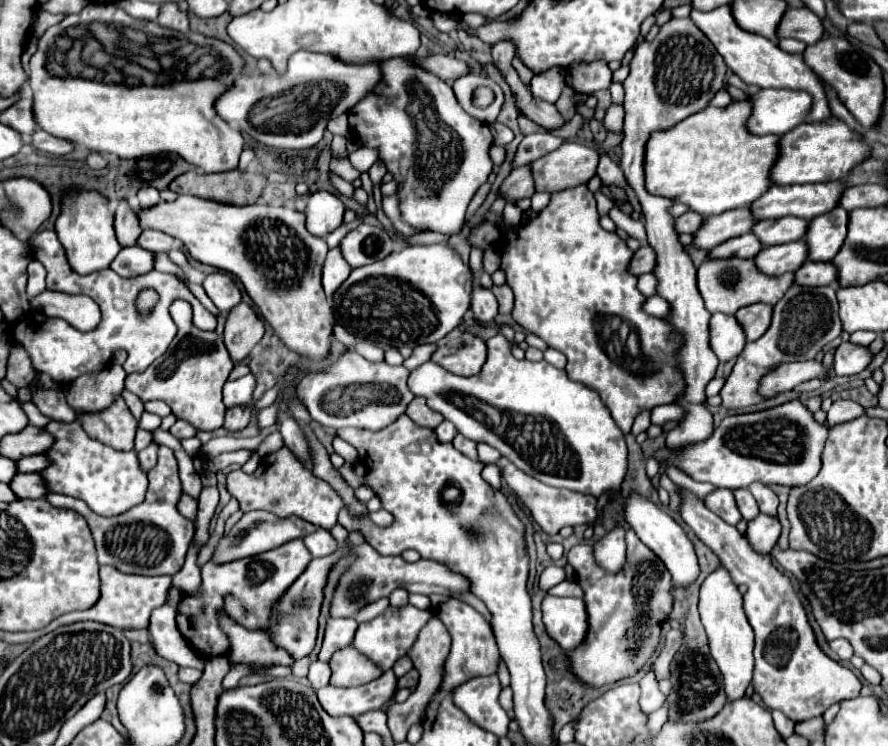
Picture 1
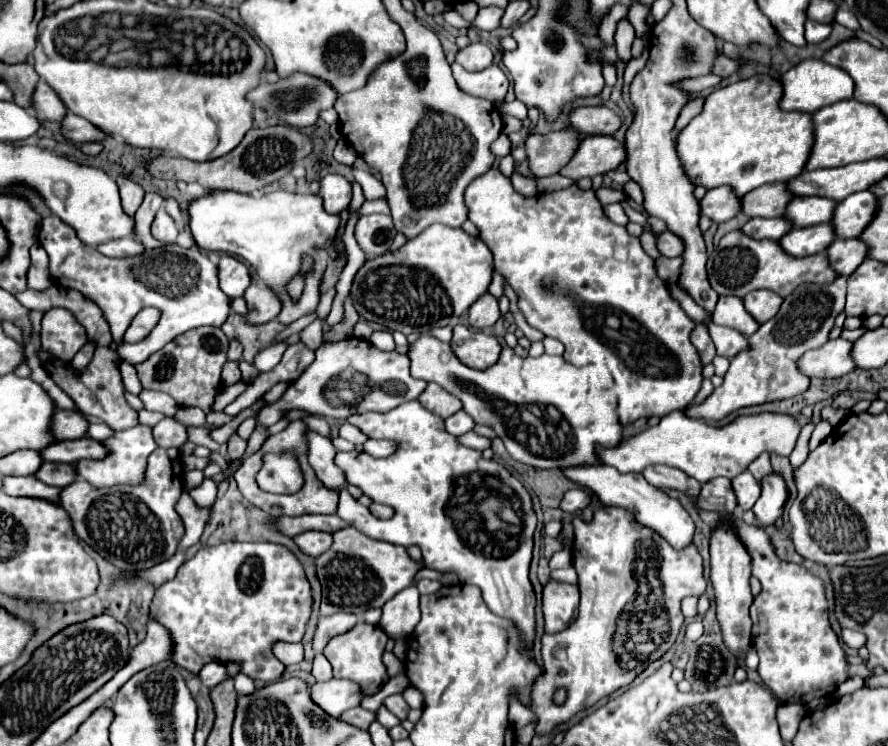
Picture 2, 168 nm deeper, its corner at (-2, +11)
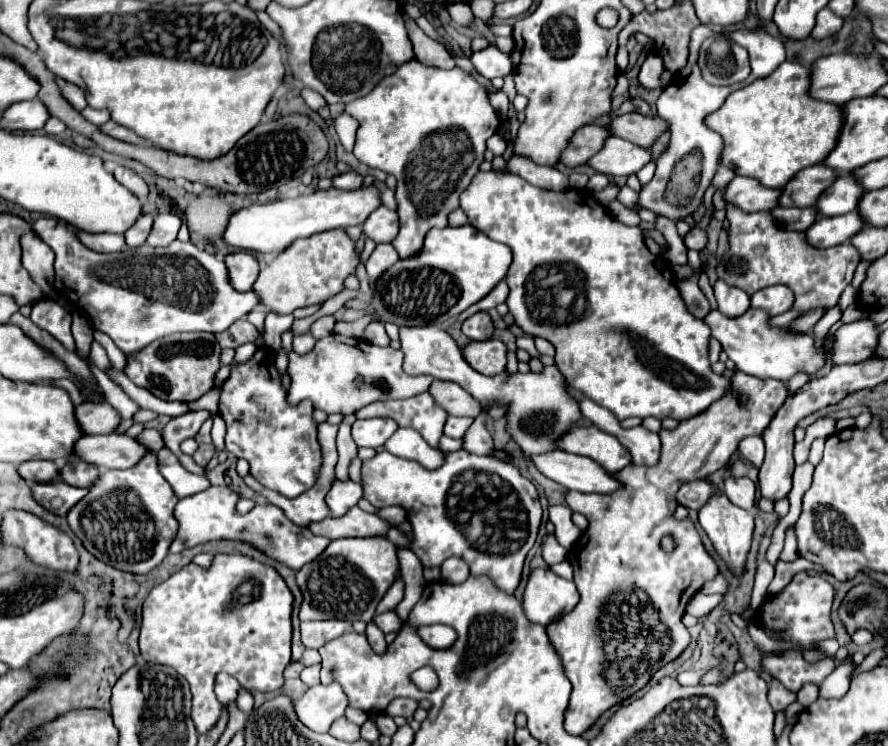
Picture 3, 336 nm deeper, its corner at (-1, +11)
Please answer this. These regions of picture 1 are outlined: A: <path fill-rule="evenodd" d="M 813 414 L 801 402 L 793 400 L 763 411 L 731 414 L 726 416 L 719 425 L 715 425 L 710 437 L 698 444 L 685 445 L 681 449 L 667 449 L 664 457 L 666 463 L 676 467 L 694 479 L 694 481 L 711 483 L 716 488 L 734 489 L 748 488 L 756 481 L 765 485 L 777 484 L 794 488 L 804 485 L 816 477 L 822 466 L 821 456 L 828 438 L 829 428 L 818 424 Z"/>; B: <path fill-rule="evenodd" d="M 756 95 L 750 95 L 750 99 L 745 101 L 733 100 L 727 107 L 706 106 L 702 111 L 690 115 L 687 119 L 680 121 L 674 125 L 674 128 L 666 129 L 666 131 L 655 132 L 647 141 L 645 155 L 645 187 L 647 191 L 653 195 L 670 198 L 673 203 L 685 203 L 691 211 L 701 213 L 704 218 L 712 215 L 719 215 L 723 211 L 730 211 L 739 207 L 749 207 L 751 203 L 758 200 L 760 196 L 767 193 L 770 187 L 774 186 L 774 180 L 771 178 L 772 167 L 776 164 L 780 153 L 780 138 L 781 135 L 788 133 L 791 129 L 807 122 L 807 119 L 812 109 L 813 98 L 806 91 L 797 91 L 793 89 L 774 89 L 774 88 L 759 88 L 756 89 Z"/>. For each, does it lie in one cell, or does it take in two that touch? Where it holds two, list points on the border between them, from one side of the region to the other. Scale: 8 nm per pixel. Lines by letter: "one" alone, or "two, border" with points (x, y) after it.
A: one
B: two, border (750, 99), (751, 111), (746, 121), (746, 126), (754, 134), (778, 134), (780, 136)

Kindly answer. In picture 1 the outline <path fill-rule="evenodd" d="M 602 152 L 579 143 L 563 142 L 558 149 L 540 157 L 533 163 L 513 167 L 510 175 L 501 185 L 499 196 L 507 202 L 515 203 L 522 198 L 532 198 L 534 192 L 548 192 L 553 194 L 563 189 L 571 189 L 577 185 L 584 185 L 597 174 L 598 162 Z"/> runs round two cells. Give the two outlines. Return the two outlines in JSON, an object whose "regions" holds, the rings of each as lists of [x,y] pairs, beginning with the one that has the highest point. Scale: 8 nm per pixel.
{"regions":[[[[563,142],[555,151],[529,163],[535,189],[553,194],[588,183],[597,174],[601,154],[584,144]]],[[[522,164],[513,167],[501,185],[498,195],[504,197],[507,202],[515,203],[525,197],[532,198],[534,192],[537,192],[537,189],[535,189],[533,170],[530,164]]]]}

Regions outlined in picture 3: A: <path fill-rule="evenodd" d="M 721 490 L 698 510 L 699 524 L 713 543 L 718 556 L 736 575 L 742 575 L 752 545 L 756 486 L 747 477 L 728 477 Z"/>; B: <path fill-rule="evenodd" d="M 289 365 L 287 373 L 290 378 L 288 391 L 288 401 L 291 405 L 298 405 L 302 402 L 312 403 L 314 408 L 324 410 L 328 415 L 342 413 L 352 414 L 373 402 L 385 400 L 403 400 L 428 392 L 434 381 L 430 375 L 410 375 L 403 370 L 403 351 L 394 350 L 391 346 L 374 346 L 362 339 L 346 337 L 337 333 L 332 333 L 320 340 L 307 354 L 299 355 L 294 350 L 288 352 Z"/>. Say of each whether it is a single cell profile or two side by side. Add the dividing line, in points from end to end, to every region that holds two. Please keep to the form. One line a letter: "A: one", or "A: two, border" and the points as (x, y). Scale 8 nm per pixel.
A: two, border (721, 489), (738, 507), (753, 511)
B: one

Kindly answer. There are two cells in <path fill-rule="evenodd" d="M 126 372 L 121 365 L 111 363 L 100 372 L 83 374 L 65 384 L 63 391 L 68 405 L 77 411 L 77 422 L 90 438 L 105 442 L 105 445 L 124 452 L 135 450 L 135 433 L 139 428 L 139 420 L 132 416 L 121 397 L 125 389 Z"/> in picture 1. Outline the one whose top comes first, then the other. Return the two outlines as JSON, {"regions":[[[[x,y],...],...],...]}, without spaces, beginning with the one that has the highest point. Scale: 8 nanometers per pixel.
{"regions":[[[[112,362],[100,372],[74,378],[63,388],[67,403],[77,412],[102,410],[110,405],[115,395],[121,396],[126,376],[124,368]]],[[[115,395],[110,405],[102,410],[77,412],[77,422],[81,424],[84,432],[94,440],[105,442],[105,445],[124,452],[135,450],[135,433],[139,428],[139,420],[132,416],[132,412],[121,396]]]]}

